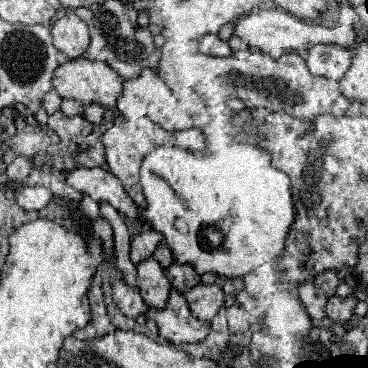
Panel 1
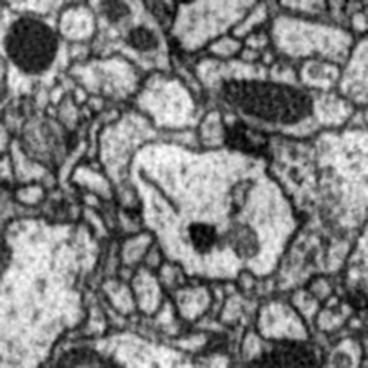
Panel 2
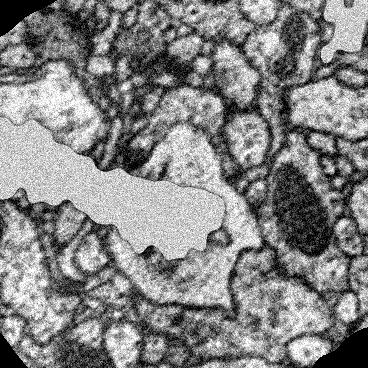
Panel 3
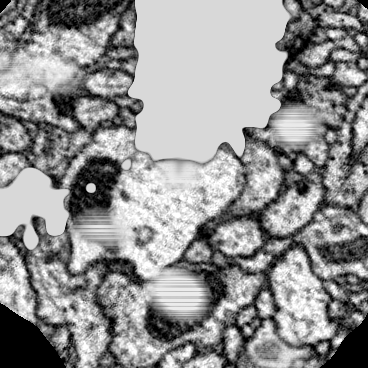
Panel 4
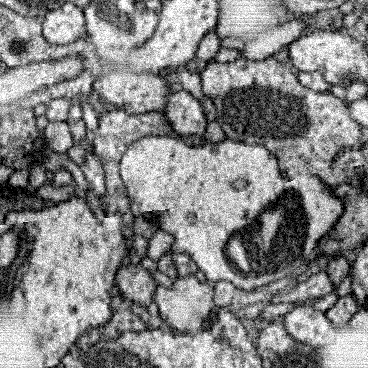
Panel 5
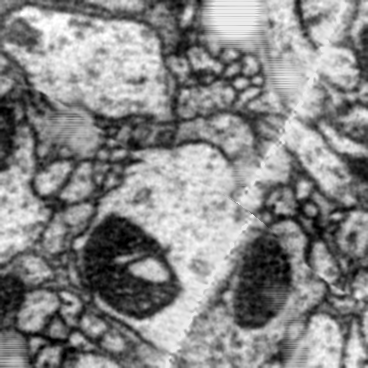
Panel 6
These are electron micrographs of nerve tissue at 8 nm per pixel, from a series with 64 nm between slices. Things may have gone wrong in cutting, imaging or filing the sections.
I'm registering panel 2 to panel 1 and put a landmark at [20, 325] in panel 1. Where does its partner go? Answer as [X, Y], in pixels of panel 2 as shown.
[10, 324]

